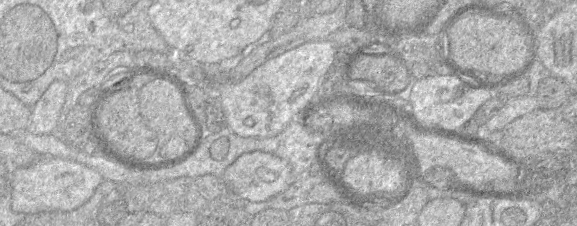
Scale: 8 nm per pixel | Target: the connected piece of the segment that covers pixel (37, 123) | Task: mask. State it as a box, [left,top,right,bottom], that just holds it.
[26,80,68,134]

